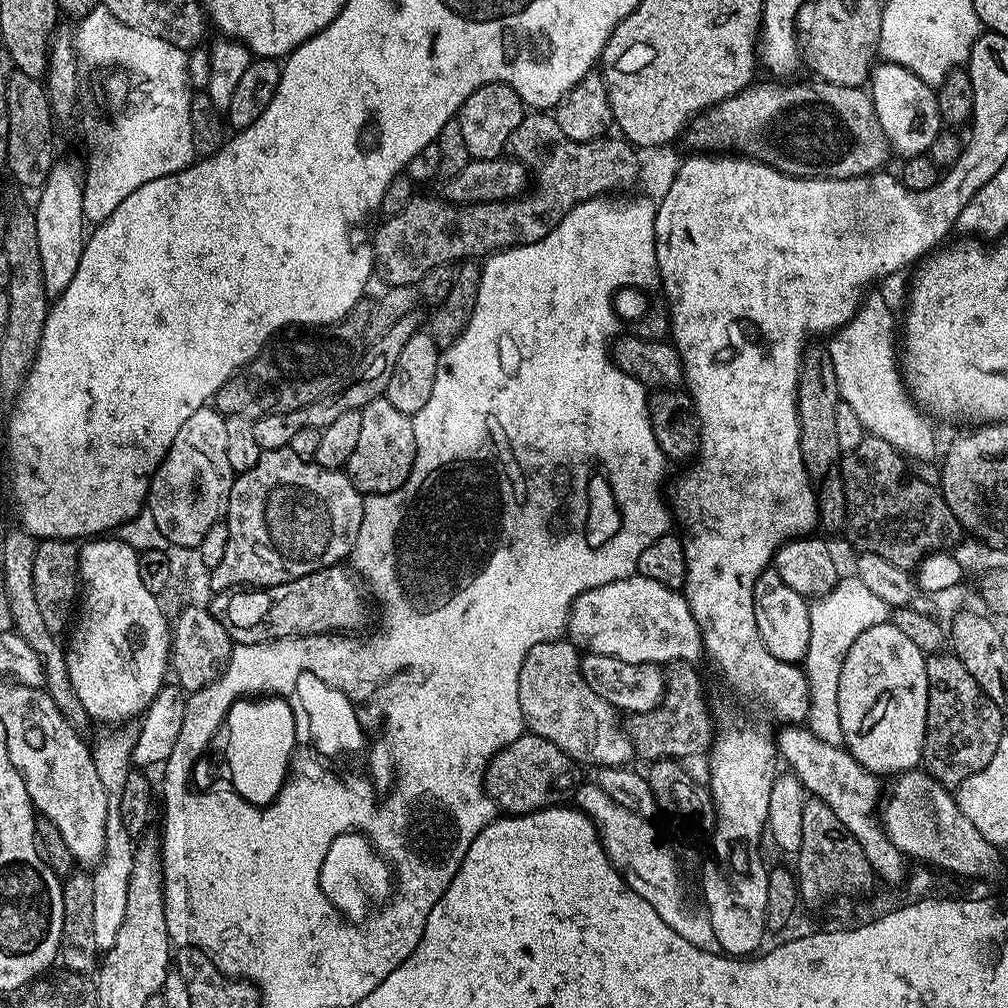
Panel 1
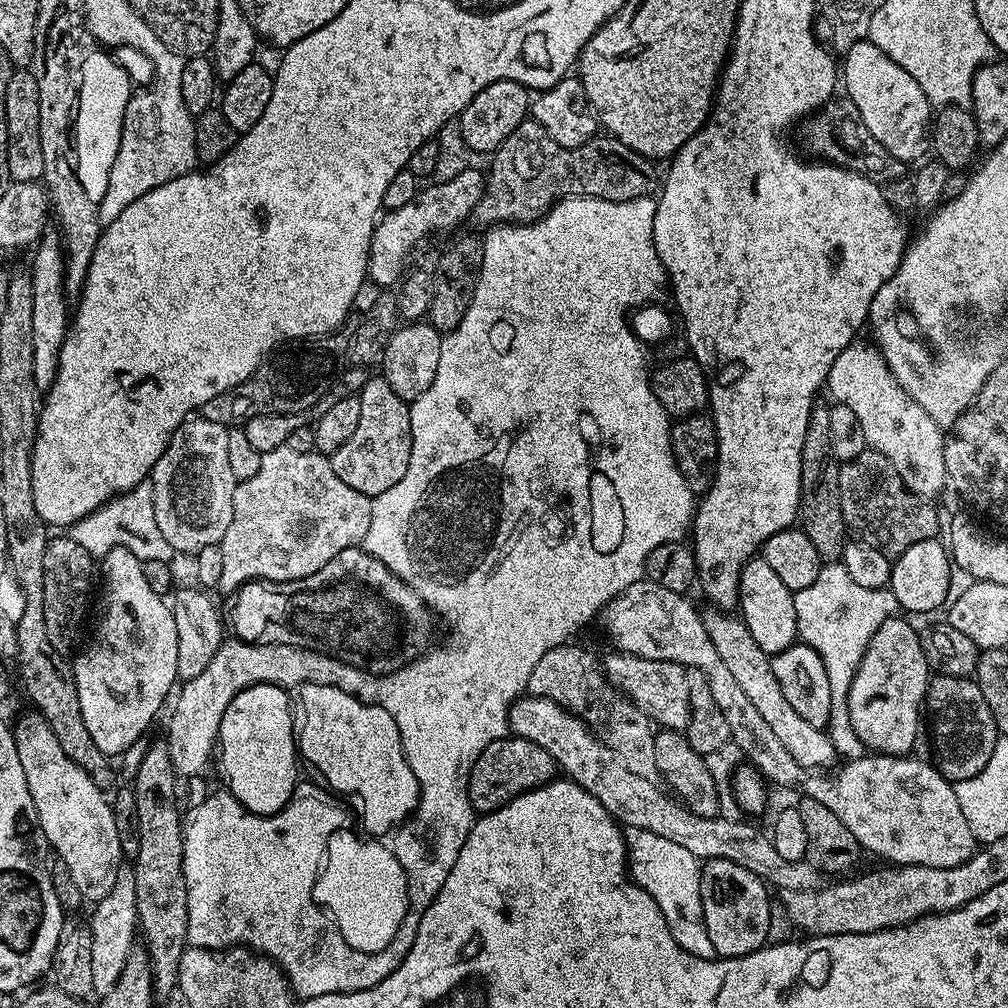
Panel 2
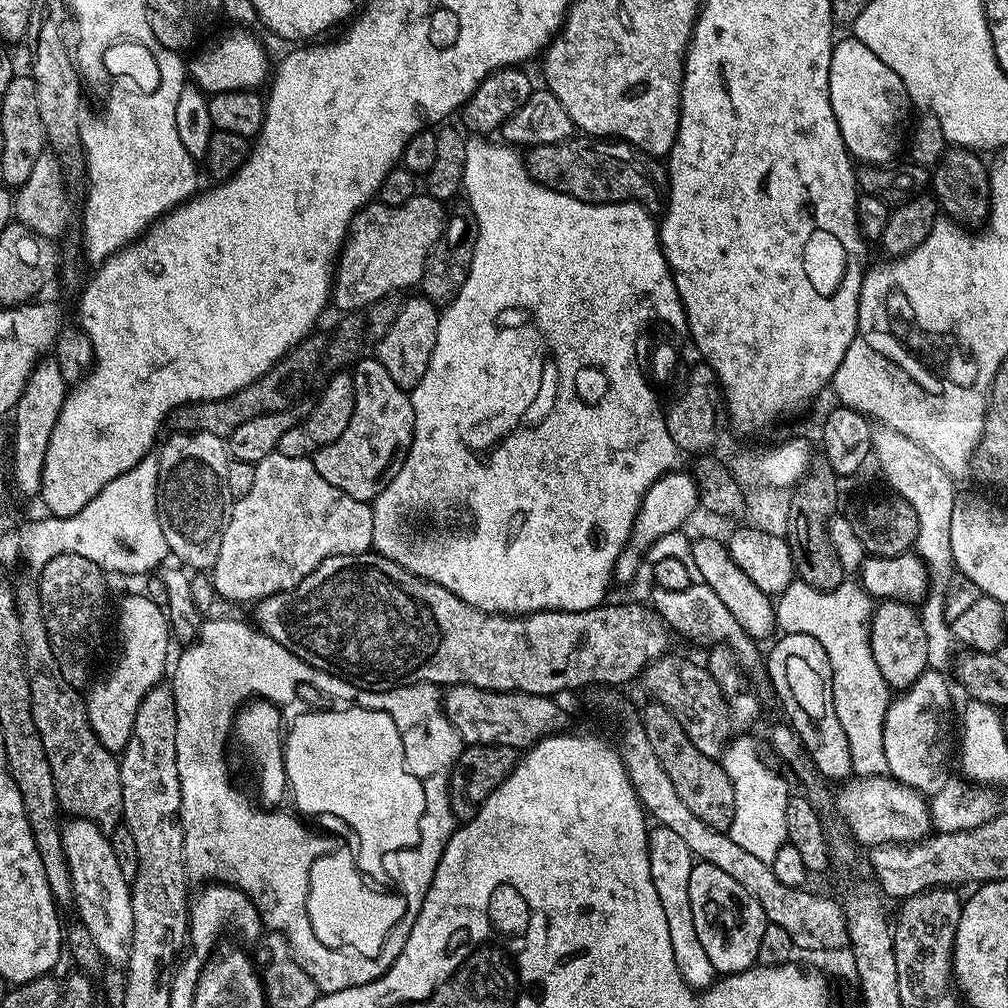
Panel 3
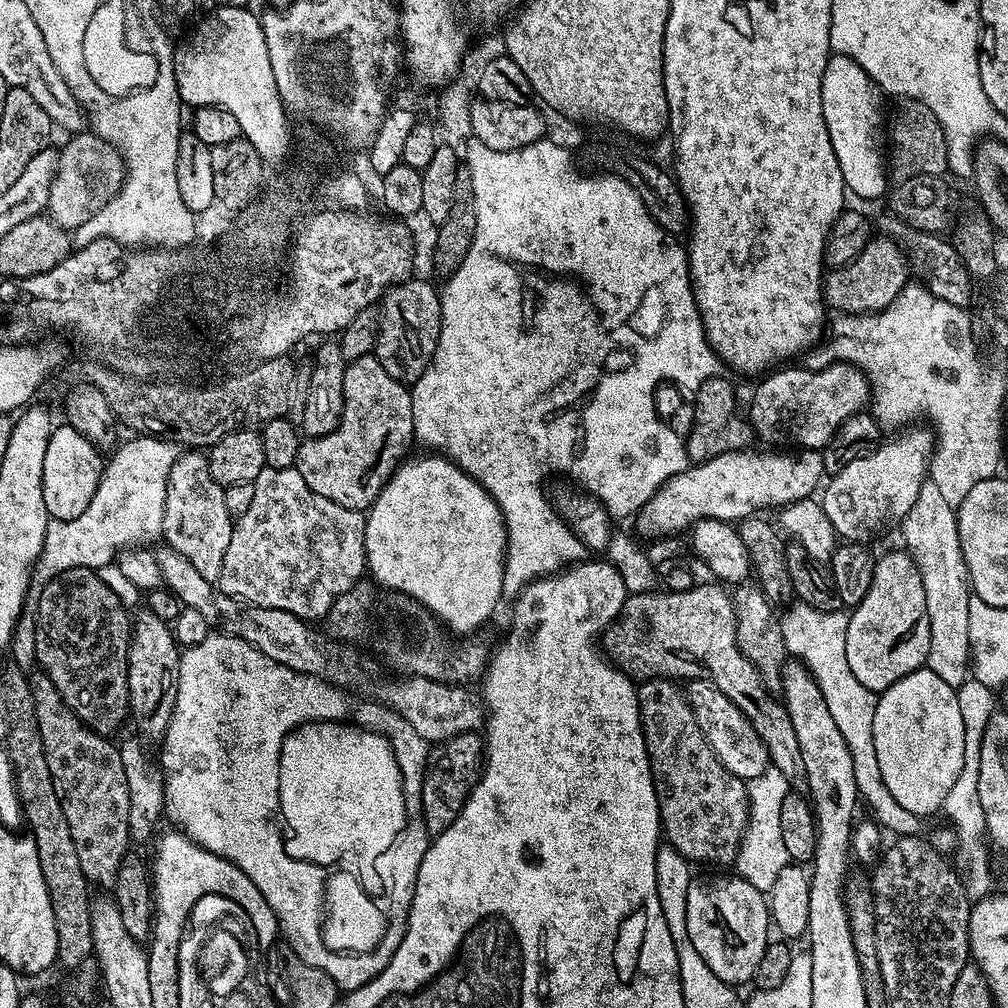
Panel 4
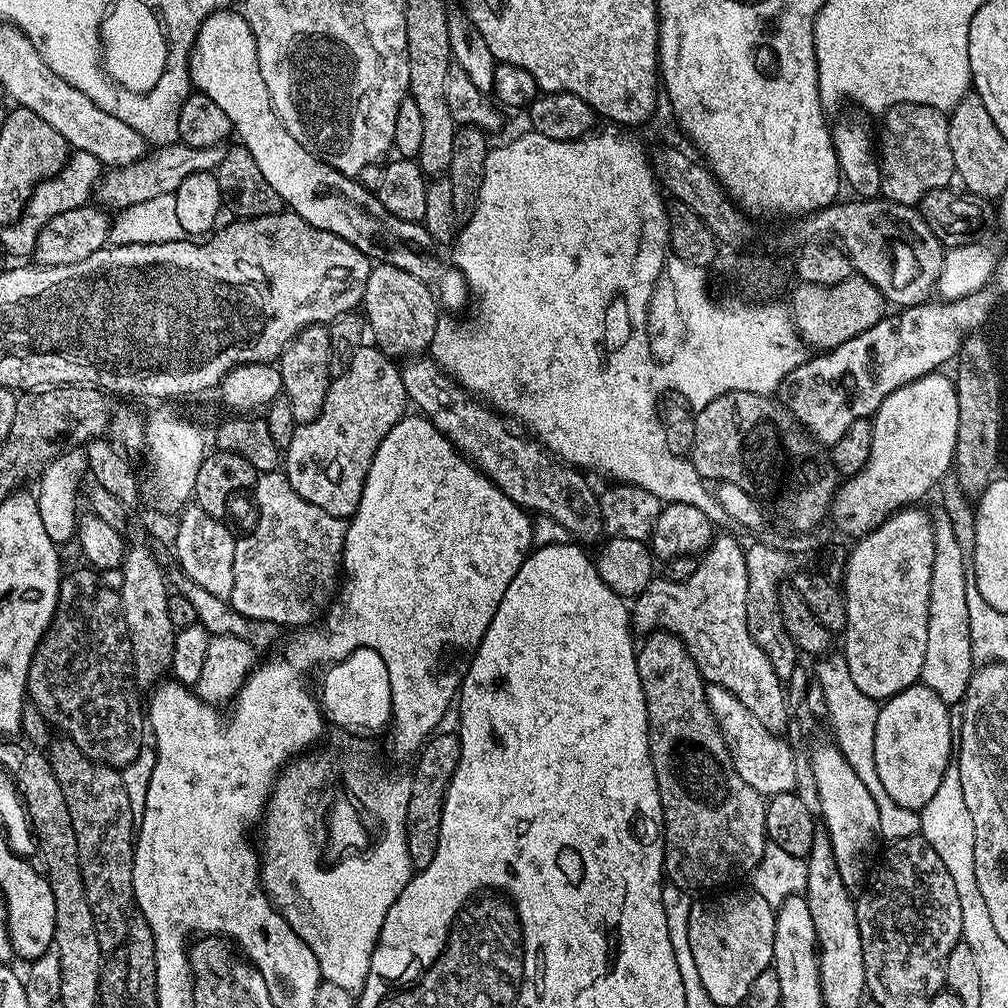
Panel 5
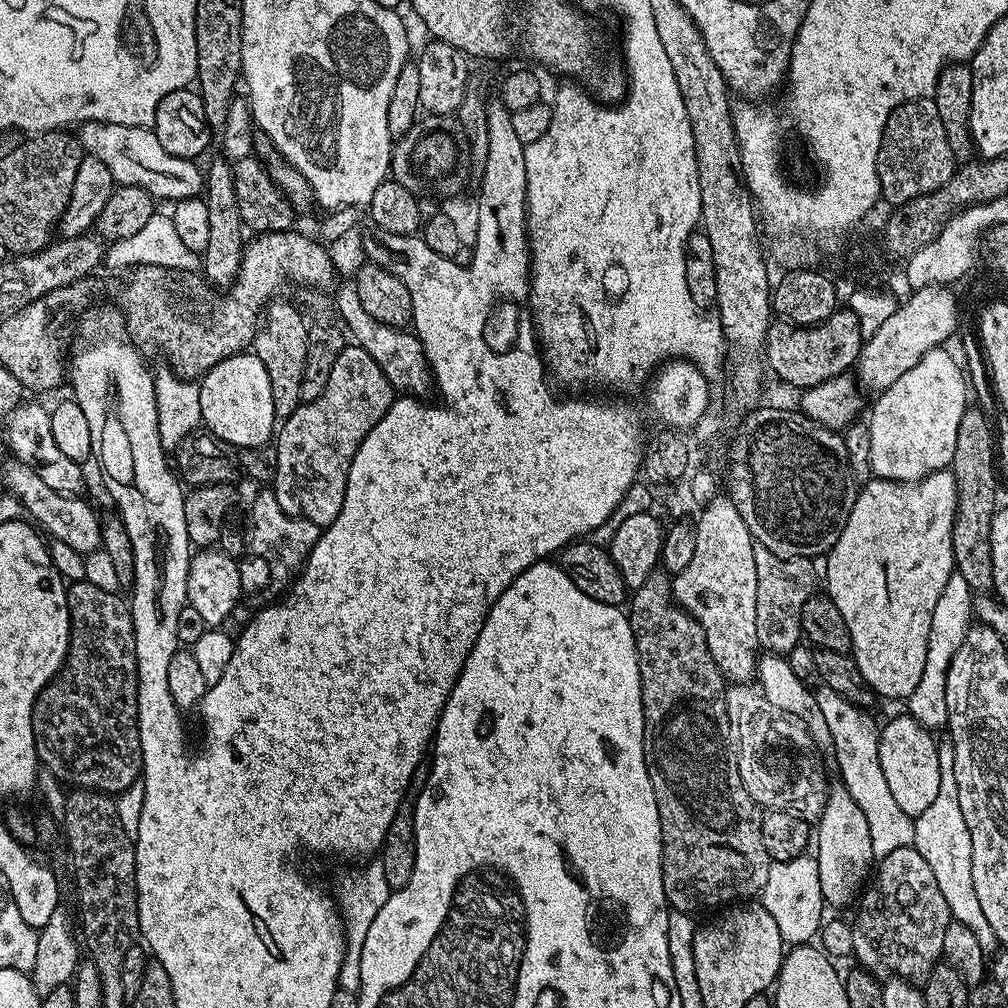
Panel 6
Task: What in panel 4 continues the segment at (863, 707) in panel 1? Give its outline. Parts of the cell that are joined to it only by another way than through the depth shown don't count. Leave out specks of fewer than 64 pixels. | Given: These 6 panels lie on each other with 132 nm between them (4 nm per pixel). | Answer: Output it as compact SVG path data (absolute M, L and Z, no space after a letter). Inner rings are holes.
M907 551L888 552L877 559L873 566L873 581L865 597L851 609L846 630L846 660L854 678L871 692L880 694L892 683L905 678L912 671L925 667L930 654L930 614L926 614L926 590L922 586L922 574Z

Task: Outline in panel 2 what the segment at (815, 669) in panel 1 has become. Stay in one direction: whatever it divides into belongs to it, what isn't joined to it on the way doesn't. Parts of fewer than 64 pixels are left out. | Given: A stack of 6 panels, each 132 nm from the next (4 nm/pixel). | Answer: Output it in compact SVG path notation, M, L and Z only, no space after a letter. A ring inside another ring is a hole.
M840 562L825 563L810 586L795 592L793 602L797 614L797 637L811 646L818 658L822 658L826 678L830 678L830 716L826 725L828 737L834 742L837 757L845 761L857 760L865 755L866 749L850 726L850 682L854 682L854 674L870 646L870 638L878 634L878 626L897 615L901 606L887 587L870 589L858 586Z

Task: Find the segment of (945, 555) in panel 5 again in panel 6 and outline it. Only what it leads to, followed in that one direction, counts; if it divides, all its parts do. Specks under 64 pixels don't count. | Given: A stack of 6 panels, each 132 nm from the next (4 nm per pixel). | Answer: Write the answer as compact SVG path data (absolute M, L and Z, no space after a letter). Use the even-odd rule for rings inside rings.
M953 571L950 582L946 582L941 596L938 597L938 603L934 605L934 618L930 622L930 642L926 650L926 667L922 670L922 679L918 682L914 694L910 694L906 701L907 715L912 716L926 729L943 729L947 725L946 678L950 670L950 662L954 654L958 654L958 646L962 646L973 623L973 590L970 586L966 586L966 578L962 578L960 572Z

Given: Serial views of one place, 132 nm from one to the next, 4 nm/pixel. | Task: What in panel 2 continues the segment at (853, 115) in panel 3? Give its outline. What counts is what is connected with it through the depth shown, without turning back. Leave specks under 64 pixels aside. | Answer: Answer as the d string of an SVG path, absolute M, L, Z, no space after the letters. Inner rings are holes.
M865 38L859 40L854 46L850 46L848 51L842 56L842 88L848 91L847 99L857 106L862 122L866 124L867 130L874 134L878 140L895 158L905 162L920 162L929 155L930 141L933 132L934 105L922 94L922 86L898 66L878 46L874 46L872 41Z

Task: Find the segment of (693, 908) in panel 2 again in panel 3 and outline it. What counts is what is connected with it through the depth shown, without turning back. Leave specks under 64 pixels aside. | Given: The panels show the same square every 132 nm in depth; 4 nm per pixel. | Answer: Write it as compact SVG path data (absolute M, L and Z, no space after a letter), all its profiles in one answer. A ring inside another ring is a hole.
M656 826L648 833L648 853L650 878L654 882L654 890L658 890L658 898L662 901L666 926L670 926L670 947L674 950L674 962L689 986L697 990L710 988L717 983L718 973L698 938L698 930L694 930L694 914L690 910L690 870L694 857L690 846L686 846L686 841L674 834L674 830Z

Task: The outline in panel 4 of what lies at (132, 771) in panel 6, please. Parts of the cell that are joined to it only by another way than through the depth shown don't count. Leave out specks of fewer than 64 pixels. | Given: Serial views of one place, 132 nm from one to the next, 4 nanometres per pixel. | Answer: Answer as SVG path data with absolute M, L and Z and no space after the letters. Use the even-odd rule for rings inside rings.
M76 568L58 574L39 589L40 601L36 604L36 662L39 671L45 672L54 682L58 694L74 710L74 714L99 736L115 737L115 732L130 716L128 706L128 646L130 643L130 612L118 594L102 582L99 571Z

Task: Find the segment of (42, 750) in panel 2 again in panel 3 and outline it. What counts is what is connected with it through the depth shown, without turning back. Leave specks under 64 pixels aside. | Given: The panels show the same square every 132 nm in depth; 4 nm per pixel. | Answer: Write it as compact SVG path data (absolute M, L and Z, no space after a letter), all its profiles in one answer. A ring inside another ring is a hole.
M72 818L61 827L62 850L66 854L66 862L70 866L72 879L72 898L74 908L80 911L79 923L90 930L90 938L94 938L94 946L98 946L101 957L105 961L123 965L127 961L134 934L134 910L132 909L132 889L130 881L122 878L122 870L118 867L118 858L114 858L114 850L109 833L94 822Z

